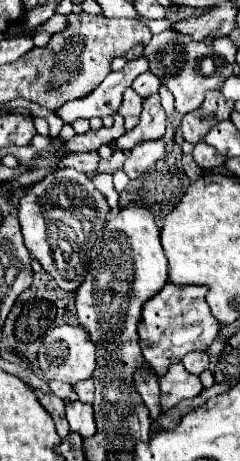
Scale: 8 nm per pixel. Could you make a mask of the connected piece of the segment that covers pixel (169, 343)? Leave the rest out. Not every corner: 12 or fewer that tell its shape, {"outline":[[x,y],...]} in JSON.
{"outline":[[167,283],[143,305],[141,353],[159,377],[219,335],[205,287]]}

